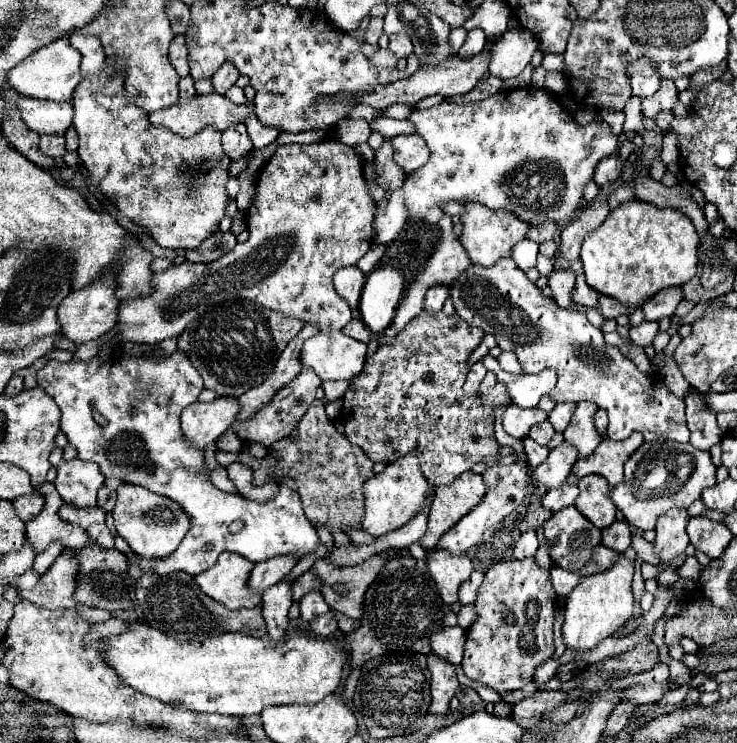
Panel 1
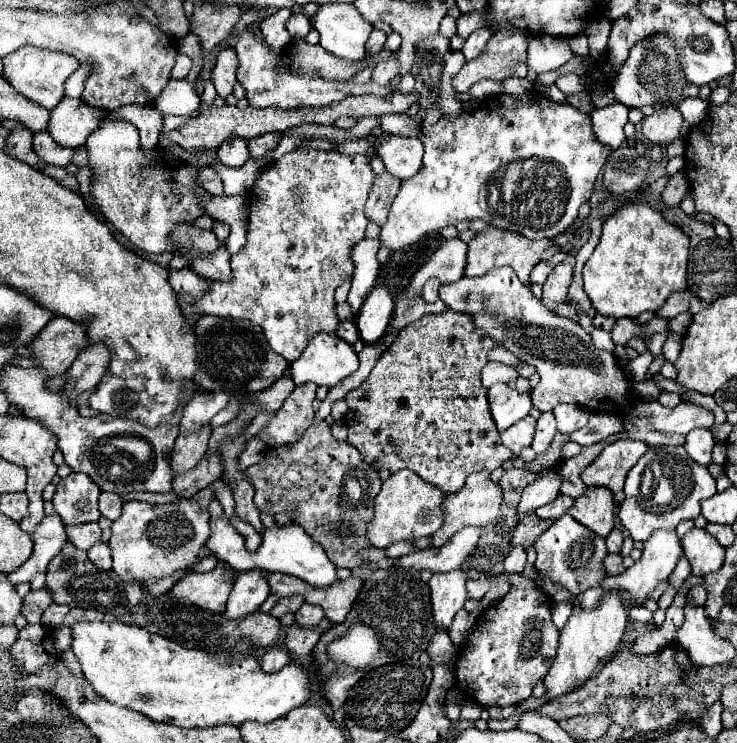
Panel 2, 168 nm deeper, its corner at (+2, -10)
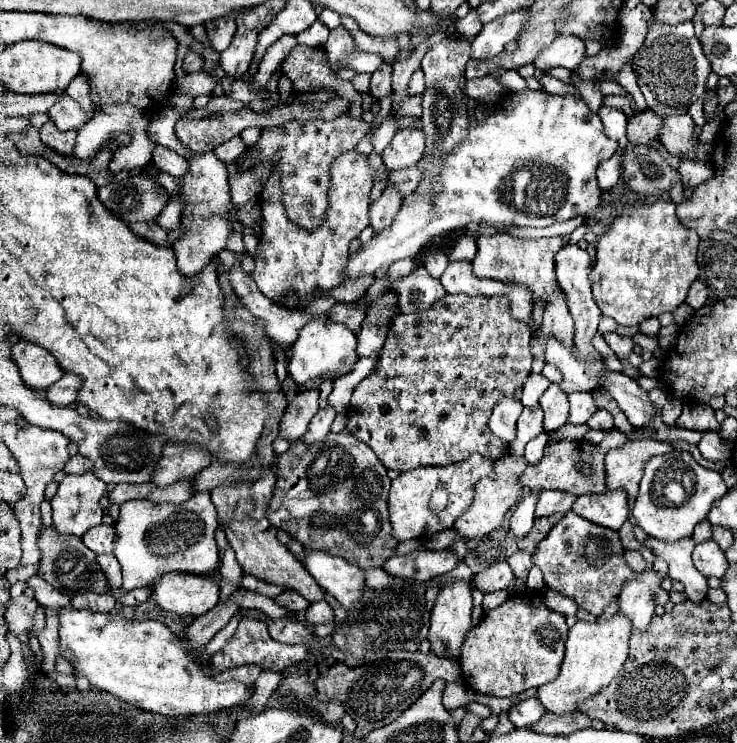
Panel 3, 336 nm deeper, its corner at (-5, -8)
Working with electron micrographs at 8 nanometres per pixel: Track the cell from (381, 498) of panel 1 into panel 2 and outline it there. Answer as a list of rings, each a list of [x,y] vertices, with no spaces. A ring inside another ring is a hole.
[[[403,469],[391,473],[387,481],[383,481],[381,493],[375,497],[375,517],[367,527],[367,537],[373,547],[389,547],[399,541],[415,539],[415,537],[431,537],[443,525],[443,501],[445,493],[431,483],[425,483],[417,473]]]

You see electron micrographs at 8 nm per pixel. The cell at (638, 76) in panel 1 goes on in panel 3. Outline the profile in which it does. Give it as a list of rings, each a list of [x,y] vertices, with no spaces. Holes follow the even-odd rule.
[[[650,17],[648,35],[640,51],[632,59],[632,69],[636,81],[646,97],[648,107],[660,115],[680,115],[688,111],[688,105],[696,103],[704,93],[706,77],[710,75],[708,59],[702,53],[702,45],[694,35],[692,21],[684,21],[678,25],[664,25]]]

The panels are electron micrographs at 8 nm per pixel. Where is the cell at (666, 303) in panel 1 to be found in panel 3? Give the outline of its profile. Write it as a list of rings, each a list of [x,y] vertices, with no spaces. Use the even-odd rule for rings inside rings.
[[[694,281],[694,283],[692,283],[692,287],[690,287],[690,291],[688,291],[686,303],[688,303],[692,309],[700,309],[700,307],[704,307],[706,297],[708,297],[706,285],[704,285],[702,281]]]

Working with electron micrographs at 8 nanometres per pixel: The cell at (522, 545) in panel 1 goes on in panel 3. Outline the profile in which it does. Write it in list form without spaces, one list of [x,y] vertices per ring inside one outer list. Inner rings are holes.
[[[518,551],[512,557],[508,557],[508,565],[512,567],[516,577],[526,577],[532,567],[532,555],[528,551]]]

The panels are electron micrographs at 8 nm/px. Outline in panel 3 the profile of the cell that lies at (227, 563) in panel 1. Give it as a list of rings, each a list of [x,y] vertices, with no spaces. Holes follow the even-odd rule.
[[[172,573],[156,581],[152,599],[164,611],[182,617],[198,617],[218,603],[220,587],[212,577],[192,573]]]

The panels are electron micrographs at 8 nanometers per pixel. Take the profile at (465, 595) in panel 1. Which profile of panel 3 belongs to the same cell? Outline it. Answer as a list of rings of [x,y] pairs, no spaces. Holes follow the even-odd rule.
[[[504,561],[504,563],[490,565],[482,573],[478,573],[474,577],[474,587],[480,589],[482,593],[490,593],[496,589],[506,589],[512,581],[514,581],[514,573],[512,573],[510,565]]]

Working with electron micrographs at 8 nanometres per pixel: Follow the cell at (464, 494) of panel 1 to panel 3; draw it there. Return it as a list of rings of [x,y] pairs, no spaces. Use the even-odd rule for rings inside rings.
[[[504,457],[500,461],[496,461],[494,465],[494,477],[484,477],[474,485],[474,499],[472,505],[468,507],[466,513],[462,513],[456,523],[454,523],[454,531],[462,537],[462,539],[474,539],[480,535],[488,535],[492,529],[500,527],[506,513],[510,511],[512,505],[516,505],[522,497],[522,485],[518,481],[518,471],[522,473],[526,467],[526,459],[524,457]]]

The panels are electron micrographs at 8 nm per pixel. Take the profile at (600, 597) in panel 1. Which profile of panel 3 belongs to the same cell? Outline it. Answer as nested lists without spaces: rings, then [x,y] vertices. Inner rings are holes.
[[[616,613],[606,621],[578,621],[574,627],[568,631],[566,639],[566,655],[562,661],[560,675],[550,681],[548,685],[542,685],[538,689],[538,699],[540,703],[556,713],[556,715],[568,715],[576,711],[576,703],[592,697],[598,693],[602,687],[606,687],[622,669],[626,657],[628,657],[628,639],[630,639],[630,629],[632,623],[628,617]]]

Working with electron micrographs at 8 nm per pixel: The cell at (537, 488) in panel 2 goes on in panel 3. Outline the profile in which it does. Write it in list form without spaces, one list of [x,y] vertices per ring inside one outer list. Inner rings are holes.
[[[538,489],[528,491],[528,493],[522,497],[522,501],[518,503],[516,511],[512,513],[512,517],[510,517],[510,533],[514,533],[516,537],[524,537],[524,535],[532,529],[534,509],[536,509],[538,497],[540,497],[540,491],[538,491]]]

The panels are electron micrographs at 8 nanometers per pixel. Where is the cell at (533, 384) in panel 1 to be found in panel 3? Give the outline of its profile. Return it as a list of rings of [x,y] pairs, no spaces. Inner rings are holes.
[[[504,397],[502,401],[498,401],[494,407],[494,413],[488,421],[492,433],[496,437],[500,437],[502,441],[510,443],[516,435],[516,421],[518,421],[522,409],[524,409],[524,405],[514,397]]]

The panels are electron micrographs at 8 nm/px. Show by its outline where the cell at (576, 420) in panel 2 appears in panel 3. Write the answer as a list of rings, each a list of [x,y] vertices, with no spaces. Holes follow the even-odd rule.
[[[570,393],[568,395],[570,401],[570,415],[568,415],[568,423],[572,425],[582,425],[586,423],[594,413],[596,413],[596,405],[592,399],[592,393]]]

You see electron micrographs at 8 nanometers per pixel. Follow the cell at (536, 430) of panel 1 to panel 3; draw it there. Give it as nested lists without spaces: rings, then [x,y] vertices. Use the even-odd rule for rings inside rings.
[[[552,383],[540,397],[540,407],[544,411],[544,431],[552,433],[560,429],[568,419],[568,399],[560,393],[558,385]]]

